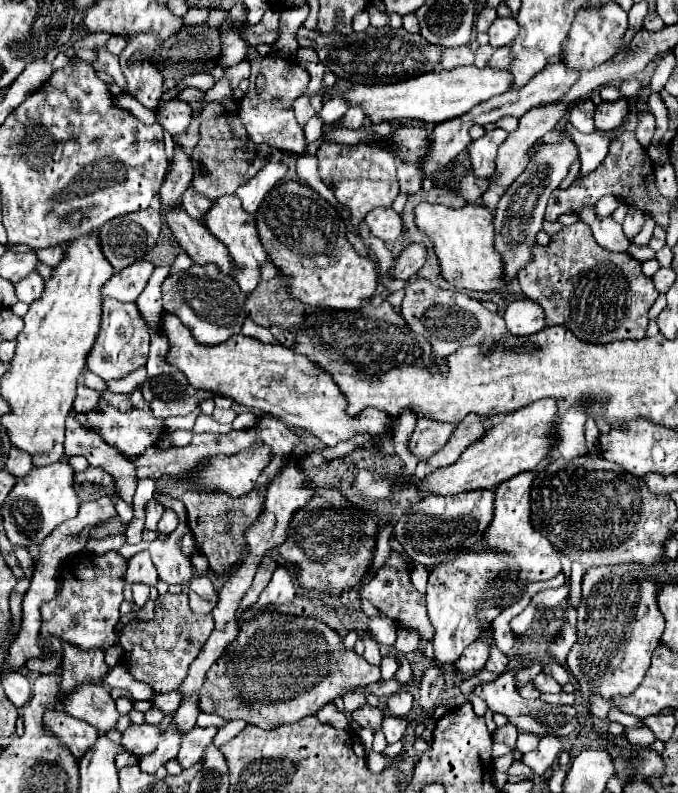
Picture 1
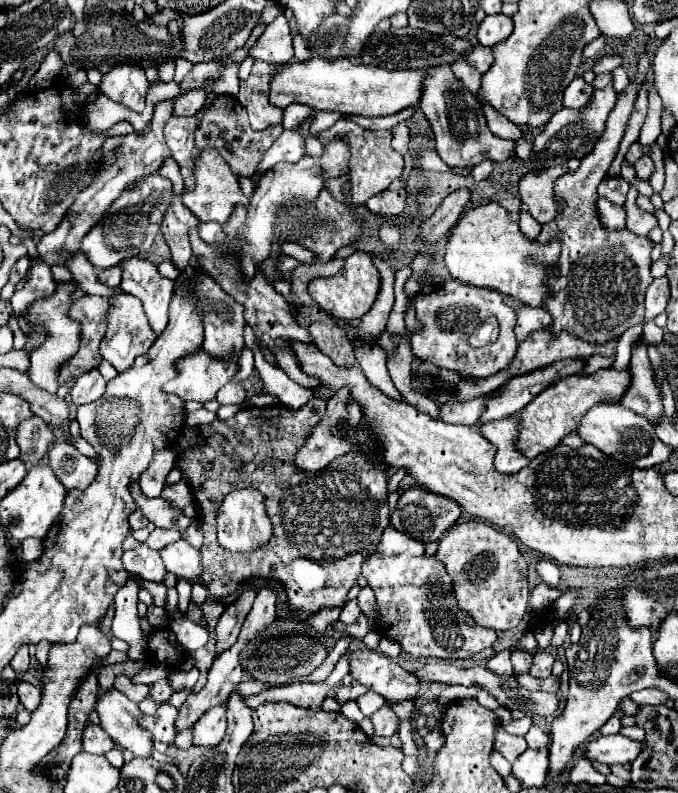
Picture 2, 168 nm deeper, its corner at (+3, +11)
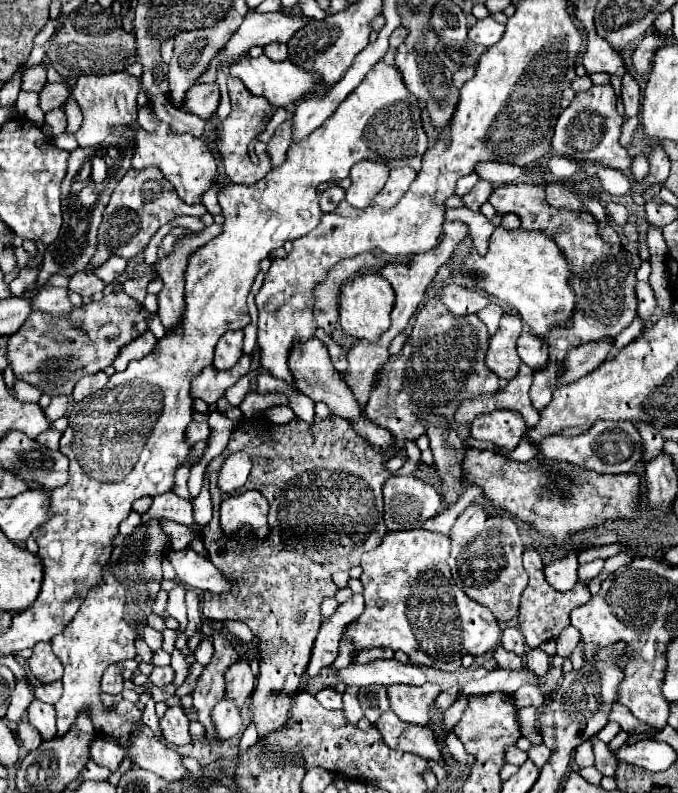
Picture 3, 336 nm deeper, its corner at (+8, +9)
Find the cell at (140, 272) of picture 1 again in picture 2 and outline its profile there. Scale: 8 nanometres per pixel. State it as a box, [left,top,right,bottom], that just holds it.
[99,266,121,286]

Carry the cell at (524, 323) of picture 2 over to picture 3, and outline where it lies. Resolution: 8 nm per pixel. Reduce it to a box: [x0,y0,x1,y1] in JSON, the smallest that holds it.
[516,330,548,368]

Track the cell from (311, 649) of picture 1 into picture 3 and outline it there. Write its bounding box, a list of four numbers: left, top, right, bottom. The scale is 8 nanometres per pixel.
[386,682,442,726]

